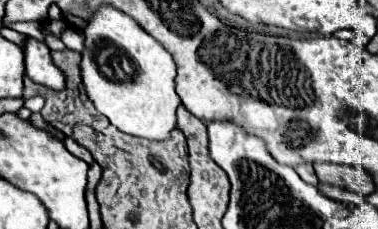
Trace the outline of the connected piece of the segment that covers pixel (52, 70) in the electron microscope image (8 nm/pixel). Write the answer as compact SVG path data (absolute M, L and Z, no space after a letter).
M25 36L23 52L25 52L25 72L27 76L49 88L63 88L63 72L51 64L51 52L39 52L39 48L47 48L43 42Z

